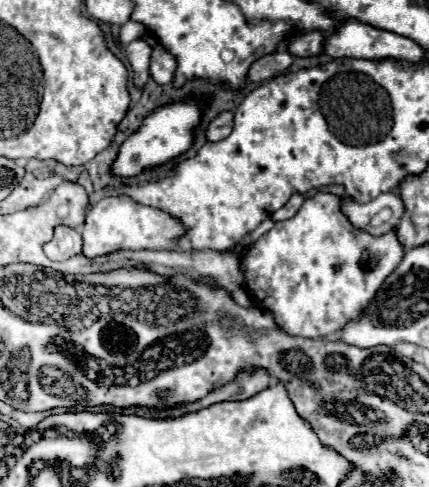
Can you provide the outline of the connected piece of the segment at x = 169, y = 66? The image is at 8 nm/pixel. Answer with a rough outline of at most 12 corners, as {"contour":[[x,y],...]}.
{"contour":[[154,47],[150,75],[158,85],[172,83],[176,57]]}

